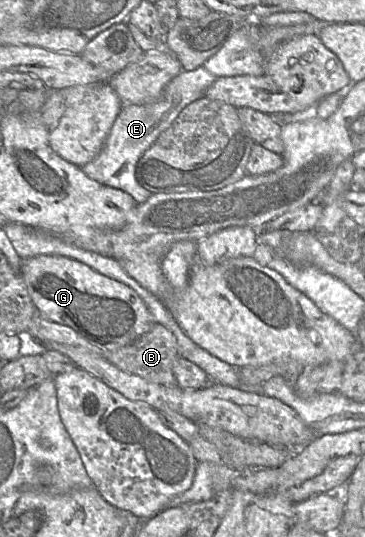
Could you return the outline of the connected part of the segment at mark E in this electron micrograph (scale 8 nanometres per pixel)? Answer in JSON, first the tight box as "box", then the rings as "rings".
{"box":[80,66,216,204],"rings":[[[203,66],[192,71],[182,70],[165,86],[156,101],[138,105],[123,103],[102,150],[92,161],[80,167],[81,170],[98,183],[126,192],[137,204],[147,201],[152,193],[144,189],[135,178],[138,160],[188,104],[205,96],[216,79]]]}

